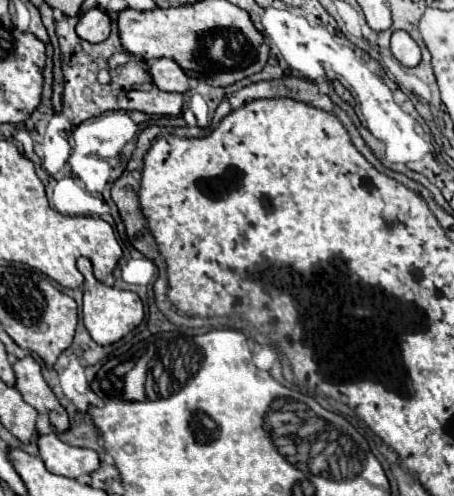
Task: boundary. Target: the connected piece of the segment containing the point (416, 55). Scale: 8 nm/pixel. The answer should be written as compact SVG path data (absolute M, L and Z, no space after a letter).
M396 31L396 33L392 35L390 47L392 47L392 55L394 55L404 67L416 67L416 65L422 61L420 47L416 45L416 41L414 41L406 31Z

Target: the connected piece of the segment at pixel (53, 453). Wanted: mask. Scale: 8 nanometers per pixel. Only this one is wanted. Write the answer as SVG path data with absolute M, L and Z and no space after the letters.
M56 433L40 435L36 443L38 443L40 459L44 461L44 467L54 475L64 475L64 477L76 479L80 475L88 475L88 473L96 471L100 465L96 451L62 443L56 437Z

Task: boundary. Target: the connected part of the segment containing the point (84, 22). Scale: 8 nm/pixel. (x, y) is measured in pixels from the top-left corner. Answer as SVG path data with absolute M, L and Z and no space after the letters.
M94 7L80 17L76 33L88 43L102 43L110 35L110 17Z

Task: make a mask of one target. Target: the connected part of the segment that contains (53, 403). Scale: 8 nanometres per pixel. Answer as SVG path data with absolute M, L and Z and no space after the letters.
M26 355L18 359L14 365L14 375L16 375L16 389L20 391L22 399L32 405L40 415L48 415L50 423L56 427L56 431L66 431L68 429L68 413L66 409L58 403L56 395L44 381L40 373L40 365L34 361L32 355Z

